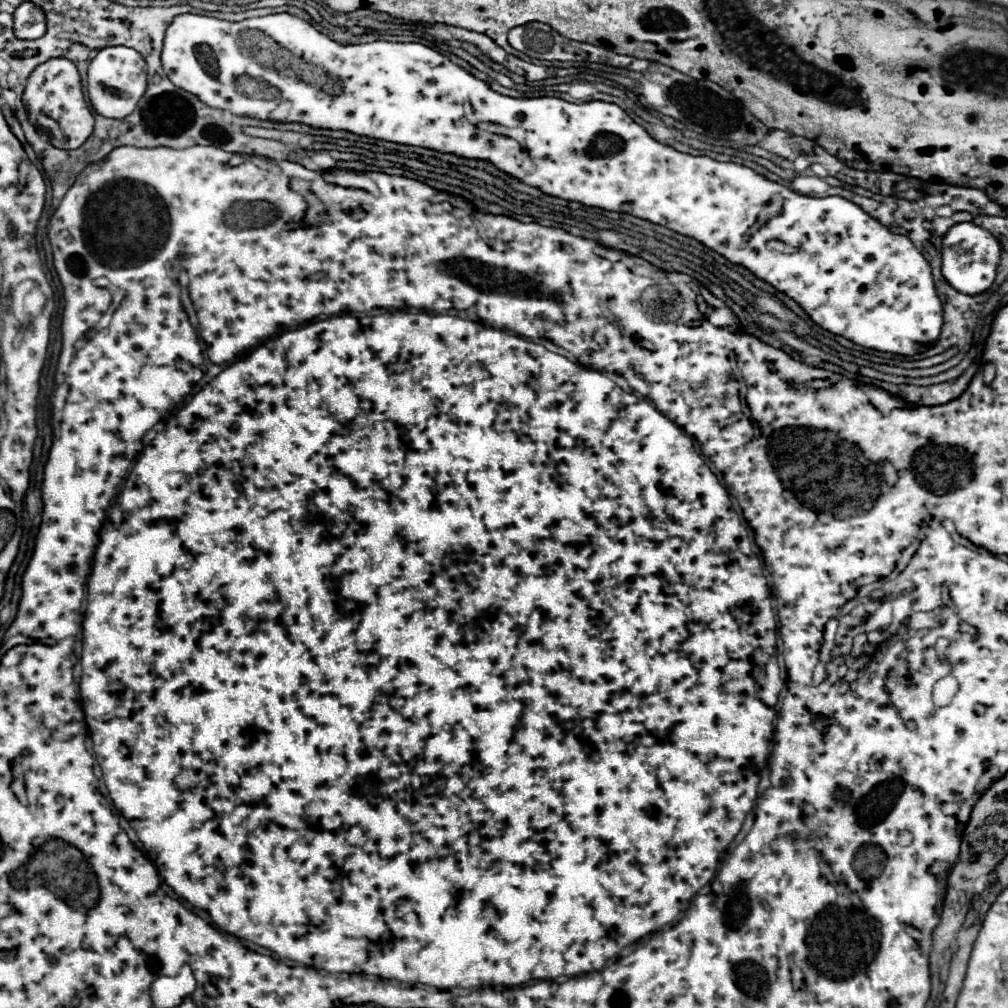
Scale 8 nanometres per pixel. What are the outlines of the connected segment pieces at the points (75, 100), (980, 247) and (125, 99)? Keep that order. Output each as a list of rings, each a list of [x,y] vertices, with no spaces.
[[[51,58],[45,64],[37,66],[33,70],[33,76],[29,76],[27,86],[25,86],[25,94],[23,94],[25,104],[29,106],[29,118],[35,124],[39,114],[47,114],[53,120],[59,122],[63,134],[65,134],[67,143],[52,138],[51,144],[61,149],[77,149],[81,146],[94,129],[94,117],[89,110],[89,106],[85,104],[83,92],[81,92],[81,80],[79,80],[79,72],[75,68],[75,64],[67,58]]]
[[[959,222],[951,226],[943,238],[943,252],[941,252],[943,276],[955,290],[963,294],[985,292],[995,280],[999,258],[1001,258],[1001,244],[987,230],[972,222]]]
[[[127,48],[99,50],[99,54],[89,64],[89,86],[87,86],[89,100],[95,108],[95,112],[101,116],[107,116],[107,118],[129,116],[147,90],[147,78],[143,78],[143,72],[139,72],[139,70],[143,70],[143,66],[141,68],[135,66],[131,72],[131,62],[127,60]]]

